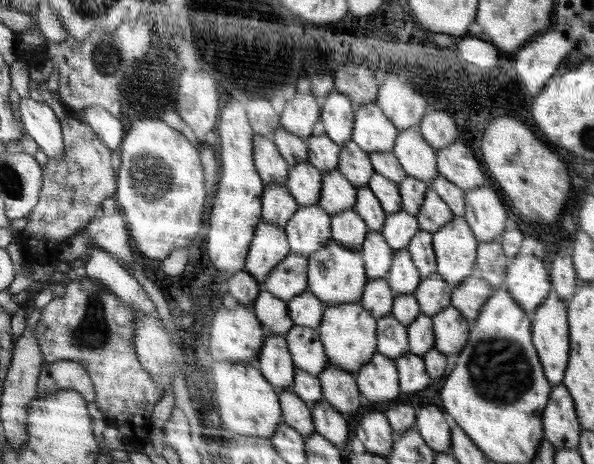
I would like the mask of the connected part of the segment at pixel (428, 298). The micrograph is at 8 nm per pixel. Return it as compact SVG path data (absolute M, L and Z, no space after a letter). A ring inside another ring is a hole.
M437 272L420 281L413 296L419 304L419 311L428 316L434 316L438 311L450 306L453 287L451 287Z

